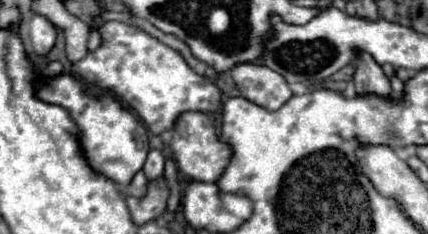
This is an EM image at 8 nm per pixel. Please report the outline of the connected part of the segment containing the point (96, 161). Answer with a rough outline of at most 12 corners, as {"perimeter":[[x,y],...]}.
{"perimeter":[[73,75],[41,79],[81,131],[91,167],[127,187],[149,153],[147,129]]}

